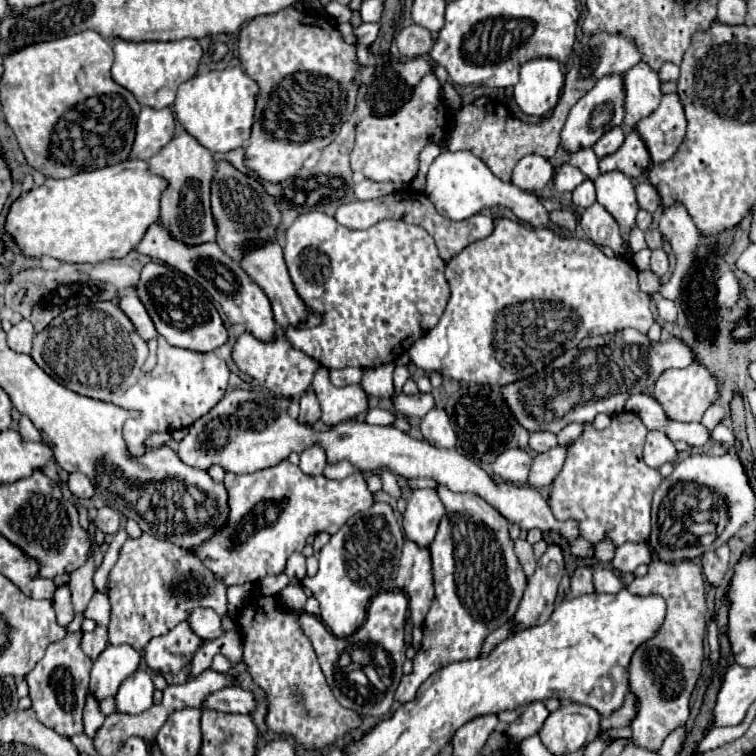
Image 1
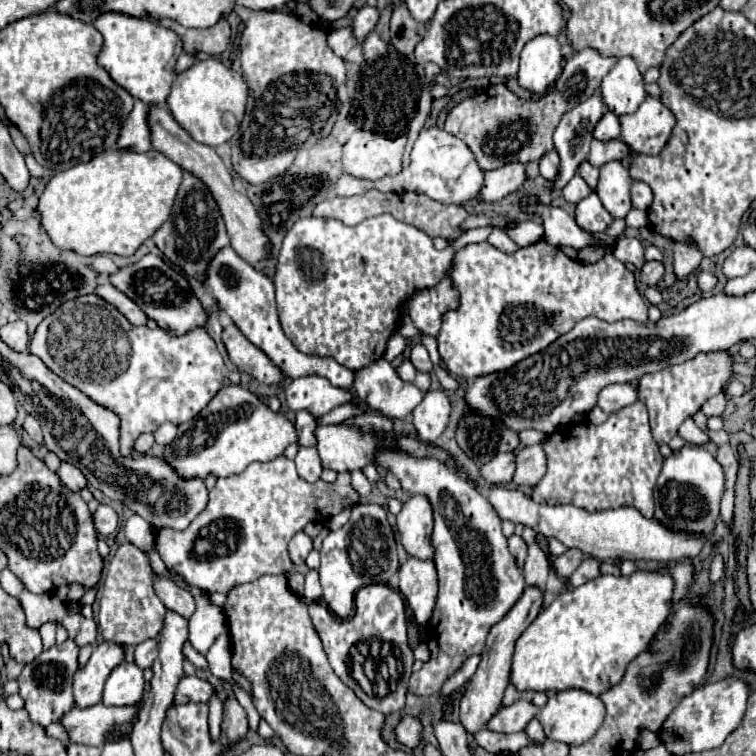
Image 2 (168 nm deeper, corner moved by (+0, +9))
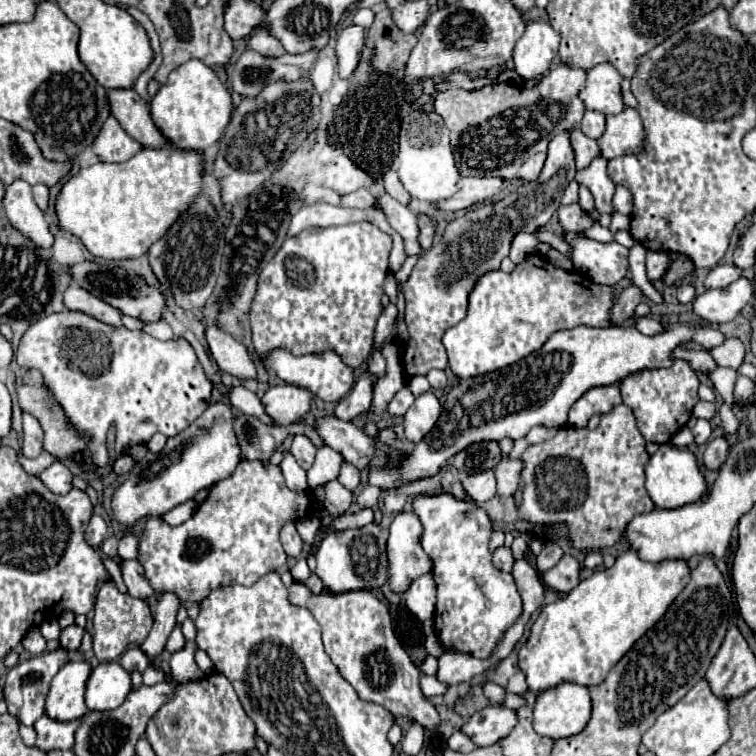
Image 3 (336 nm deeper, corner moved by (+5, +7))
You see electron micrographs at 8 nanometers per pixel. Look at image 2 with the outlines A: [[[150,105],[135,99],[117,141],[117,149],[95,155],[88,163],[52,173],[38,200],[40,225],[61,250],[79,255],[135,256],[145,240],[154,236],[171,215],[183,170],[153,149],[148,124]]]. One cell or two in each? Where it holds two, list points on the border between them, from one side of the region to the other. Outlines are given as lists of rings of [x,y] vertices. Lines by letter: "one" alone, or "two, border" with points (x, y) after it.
A: two, border (117, 148), (126, 148), (137, 152), (144, 152), (152, 148)

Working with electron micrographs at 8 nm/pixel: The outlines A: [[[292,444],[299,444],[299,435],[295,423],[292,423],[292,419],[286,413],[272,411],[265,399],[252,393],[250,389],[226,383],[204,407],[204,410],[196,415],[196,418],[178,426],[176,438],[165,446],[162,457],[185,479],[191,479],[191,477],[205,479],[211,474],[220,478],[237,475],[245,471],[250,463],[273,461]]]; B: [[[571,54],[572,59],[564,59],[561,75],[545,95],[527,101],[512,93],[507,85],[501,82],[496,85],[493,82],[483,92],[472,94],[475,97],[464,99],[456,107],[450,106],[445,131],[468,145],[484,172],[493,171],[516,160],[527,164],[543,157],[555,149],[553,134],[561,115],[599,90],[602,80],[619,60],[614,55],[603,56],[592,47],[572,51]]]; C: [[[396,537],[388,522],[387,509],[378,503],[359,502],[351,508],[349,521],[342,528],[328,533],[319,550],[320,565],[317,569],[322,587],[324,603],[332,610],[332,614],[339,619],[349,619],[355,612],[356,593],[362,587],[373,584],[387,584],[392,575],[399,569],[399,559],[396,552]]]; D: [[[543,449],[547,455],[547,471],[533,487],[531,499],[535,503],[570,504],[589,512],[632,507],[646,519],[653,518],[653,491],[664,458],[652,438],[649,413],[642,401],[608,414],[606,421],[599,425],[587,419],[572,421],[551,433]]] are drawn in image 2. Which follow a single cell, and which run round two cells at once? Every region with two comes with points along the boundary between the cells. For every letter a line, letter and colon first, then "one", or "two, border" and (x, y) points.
A: one
B: one
C: one
D: one

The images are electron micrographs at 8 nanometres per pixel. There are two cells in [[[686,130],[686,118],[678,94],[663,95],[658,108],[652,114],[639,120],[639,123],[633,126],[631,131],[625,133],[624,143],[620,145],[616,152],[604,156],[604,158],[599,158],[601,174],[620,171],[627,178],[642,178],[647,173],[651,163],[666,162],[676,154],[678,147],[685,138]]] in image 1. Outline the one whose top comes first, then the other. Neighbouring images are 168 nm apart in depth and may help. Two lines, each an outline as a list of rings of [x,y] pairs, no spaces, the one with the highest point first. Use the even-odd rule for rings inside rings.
[[[665,94],[652,114],[639,120],[633,130],[639,133],[651,163],[670,160],[682,144],[687,123],[678,94]]]
[[[633,129],[625,133],[624,143],[620,145],[616,152],[604,156],[604,158],[599,158],[601,174],[620,171],[631,179],[642,178],[650,166],[651,157],[648,150],[644,146],[639,133]]]

